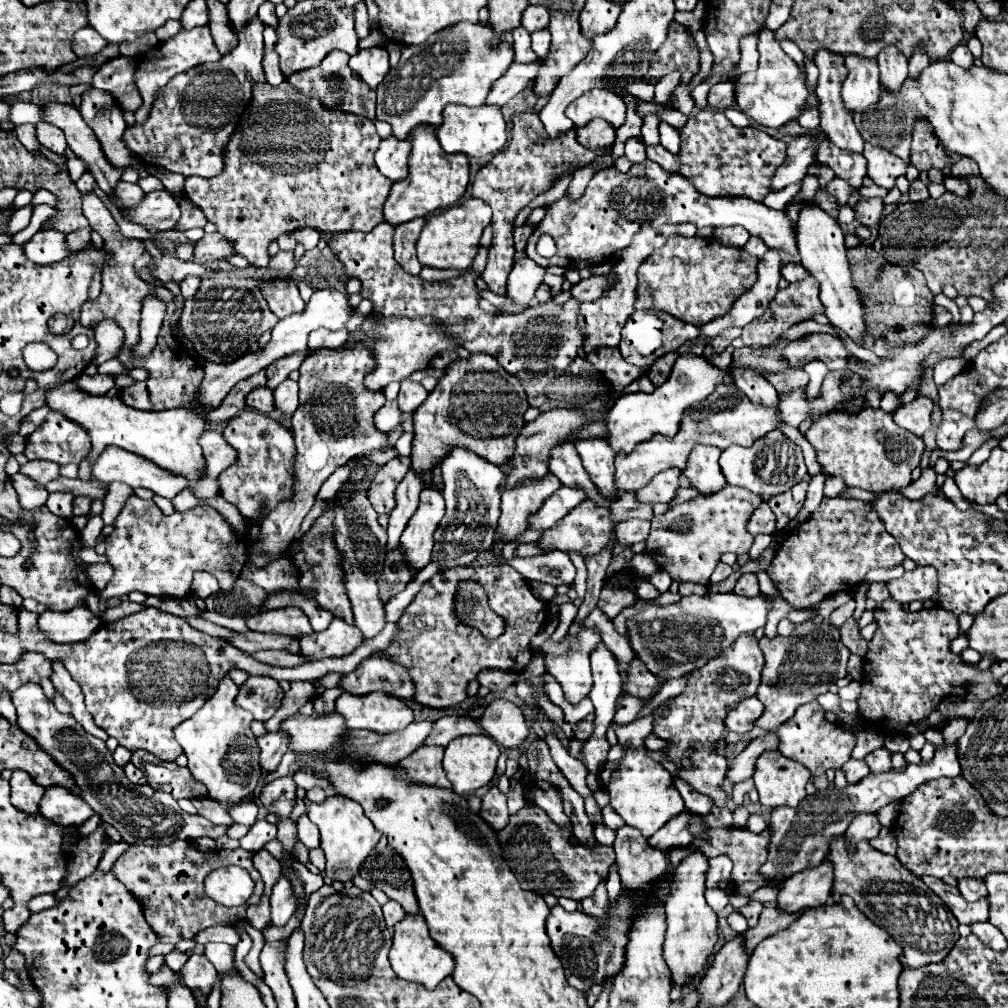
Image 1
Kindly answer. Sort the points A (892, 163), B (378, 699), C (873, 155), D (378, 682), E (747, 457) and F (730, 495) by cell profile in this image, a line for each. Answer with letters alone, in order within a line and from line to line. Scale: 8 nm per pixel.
A C
B
D
E
F

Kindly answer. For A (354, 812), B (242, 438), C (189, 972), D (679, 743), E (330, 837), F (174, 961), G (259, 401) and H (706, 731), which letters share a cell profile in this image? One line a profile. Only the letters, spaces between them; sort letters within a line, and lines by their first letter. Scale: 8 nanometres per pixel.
A E
B
C
D H
F
G

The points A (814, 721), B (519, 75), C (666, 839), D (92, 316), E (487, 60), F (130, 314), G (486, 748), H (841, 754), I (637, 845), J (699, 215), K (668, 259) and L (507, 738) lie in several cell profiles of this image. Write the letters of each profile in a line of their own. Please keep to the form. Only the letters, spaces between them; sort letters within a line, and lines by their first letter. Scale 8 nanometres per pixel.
A H
B
C
D F
E
G
I
J
K
L

